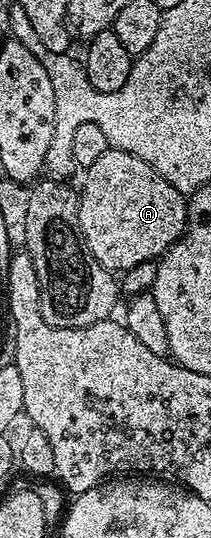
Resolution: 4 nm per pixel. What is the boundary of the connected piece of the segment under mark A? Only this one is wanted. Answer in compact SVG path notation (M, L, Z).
M108 147L84 172L81 193L78 191L75 196L75 227L86 253L102 268L128 270L141 262L152 261L181 235L186 201L143 158Z

